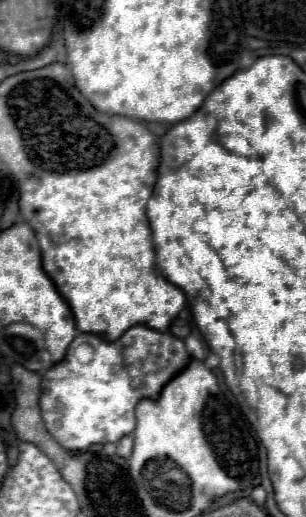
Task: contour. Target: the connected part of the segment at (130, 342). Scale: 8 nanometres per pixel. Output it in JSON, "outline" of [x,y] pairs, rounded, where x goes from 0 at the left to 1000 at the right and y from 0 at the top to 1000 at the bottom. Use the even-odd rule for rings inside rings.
{"outline":[[[431,631],[405,650],[373,662],[327,658],[314,646],[255,646],[229,665],[216,692],[144,720],[137,727],[137,766],[131,766],[131,793],[137,812],[157,836],[190,851],[190,859],[216,870],[281,870],[301,859],[346,859],[386,855],[399,843],[425,839],[444,824],[438,789],[458,774],[490,770],[510,774],[529,750],[575,731],[614,704],[627,689],[614,685],[601,658],[575,654],[569,646],[510,642],[484,631]]]}

